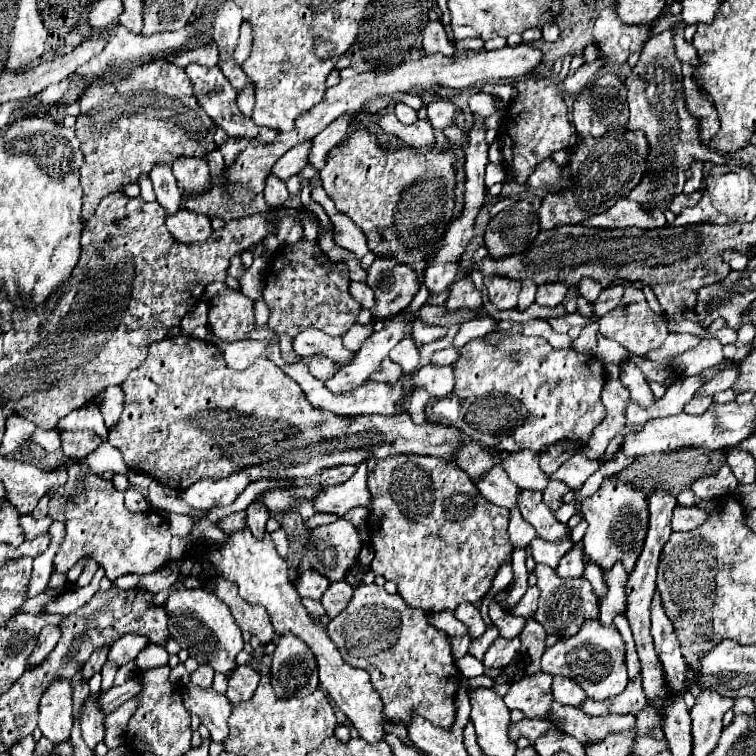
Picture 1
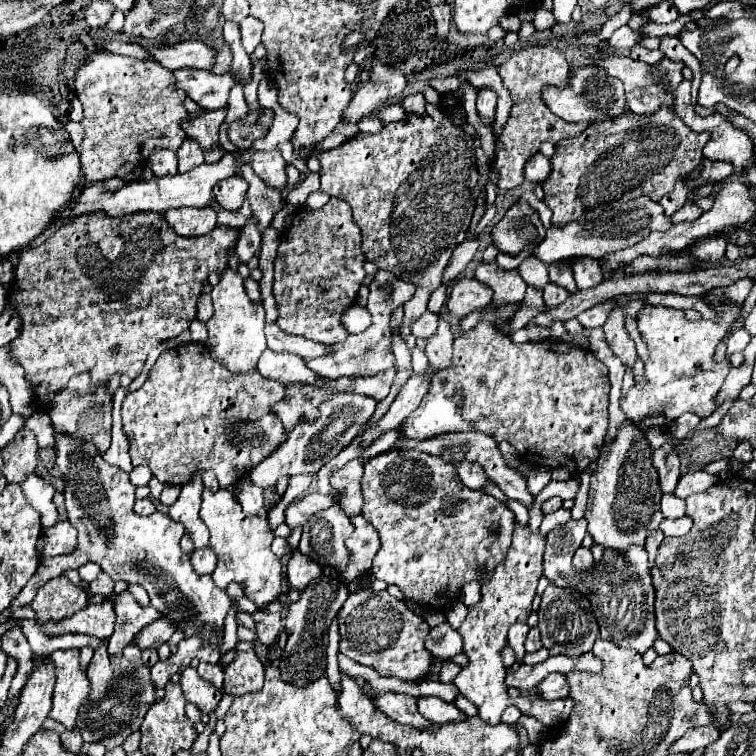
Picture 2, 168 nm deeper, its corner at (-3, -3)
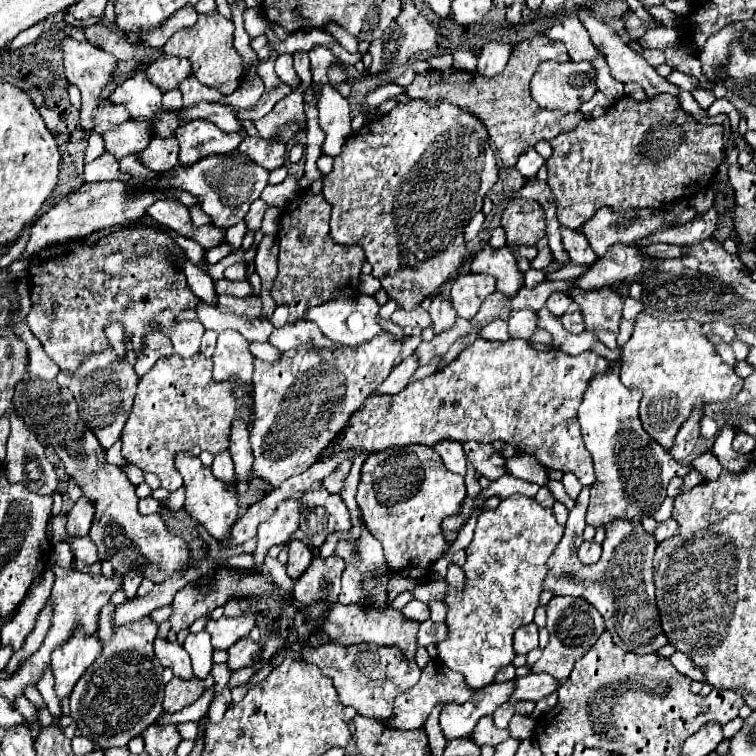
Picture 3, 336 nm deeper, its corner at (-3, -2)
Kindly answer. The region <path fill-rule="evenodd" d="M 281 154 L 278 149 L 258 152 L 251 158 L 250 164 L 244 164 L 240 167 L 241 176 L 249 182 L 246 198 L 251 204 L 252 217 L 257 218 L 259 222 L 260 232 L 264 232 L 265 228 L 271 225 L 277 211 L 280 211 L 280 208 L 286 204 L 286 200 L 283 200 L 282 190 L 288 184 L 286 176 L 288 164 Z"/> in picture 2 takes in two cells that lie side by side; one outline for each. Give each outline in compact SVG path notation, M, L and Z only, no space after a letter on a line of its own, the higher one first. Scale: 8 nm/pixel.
M278 149L258 152L251 158L251 168L261 181L270 187L283 190L287 187L286 166L287 162Z
M250 164L242 165L240 173L249 182L246 198L251 204L252 217L257 218L260 232L264 232L265 228L271 225L277 211L286 204L286 200L283 200L283 192L261 181Z

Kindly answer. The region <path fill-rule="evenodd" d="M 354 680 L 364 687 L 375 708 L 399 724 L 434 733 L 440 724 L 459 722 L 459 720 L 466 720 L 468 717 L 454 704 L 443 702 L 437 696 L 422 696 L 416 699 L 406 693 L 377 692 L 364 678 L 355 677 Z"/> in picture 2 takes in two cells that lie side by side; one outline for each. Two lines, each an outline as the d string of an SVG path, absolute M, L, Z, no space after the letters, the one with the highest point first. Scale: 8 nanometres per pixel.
M355 677L354 680L360 683L371 703L385 716L388 716L393 722L408 725L415 728L425 729L427 732L434 733L438 725L426 720L417 708L417 699L410 694L399 694L397 692L377 692L367 680L361 677Z
M422 696L417 699L419 713L433 724L447 724L447 722L459 722L466 720L468 716L461 712L454 704L443 702L437 696Z

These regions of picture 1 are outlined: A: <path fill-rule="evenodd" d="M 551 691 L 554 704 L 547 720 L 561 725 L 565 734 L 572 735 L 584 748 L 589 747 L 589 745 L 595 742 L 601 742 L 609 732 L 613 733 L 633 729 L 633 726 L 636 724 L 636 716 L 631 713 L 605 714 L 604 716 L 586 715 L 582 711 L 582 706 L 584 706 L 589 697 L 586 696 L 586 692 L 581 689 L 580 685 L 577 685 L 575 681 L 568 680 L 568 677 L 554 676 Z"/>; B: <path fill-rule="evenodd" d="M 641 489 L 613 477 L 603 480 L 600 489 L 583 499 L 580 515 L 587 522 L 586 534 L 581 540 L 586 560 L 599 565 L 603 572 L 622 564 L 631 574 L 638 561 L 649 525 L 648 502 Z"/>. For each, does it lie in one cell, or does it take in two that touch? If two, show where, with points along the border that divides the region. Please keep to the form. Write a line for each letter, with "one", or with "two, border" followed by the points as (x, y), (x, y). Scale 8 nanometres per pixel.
A: two, border (554, 702), (556, 701), (564, 705), (569, 704), (581, 709)
B: one

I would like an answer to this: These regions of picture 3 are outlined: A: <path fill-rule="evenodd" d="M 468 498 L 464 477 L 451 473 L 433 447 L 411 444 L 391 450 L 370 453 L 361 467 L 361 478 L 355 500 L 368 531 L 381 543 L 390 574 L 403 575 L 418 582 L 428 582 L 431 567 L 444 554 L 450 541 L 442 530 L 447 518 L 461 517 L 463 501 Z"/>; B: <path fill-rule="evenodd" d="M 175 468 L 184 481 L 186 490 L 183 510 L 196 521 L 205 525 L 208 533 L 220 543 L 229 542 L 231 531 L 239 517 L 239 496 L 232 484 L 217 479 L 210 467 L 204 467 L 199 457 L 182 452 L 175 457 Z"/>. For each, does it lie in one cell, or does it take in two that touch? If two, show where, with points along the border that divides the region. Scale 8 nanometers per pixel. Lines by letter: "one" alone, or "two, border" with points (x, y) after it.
A: one
B: one

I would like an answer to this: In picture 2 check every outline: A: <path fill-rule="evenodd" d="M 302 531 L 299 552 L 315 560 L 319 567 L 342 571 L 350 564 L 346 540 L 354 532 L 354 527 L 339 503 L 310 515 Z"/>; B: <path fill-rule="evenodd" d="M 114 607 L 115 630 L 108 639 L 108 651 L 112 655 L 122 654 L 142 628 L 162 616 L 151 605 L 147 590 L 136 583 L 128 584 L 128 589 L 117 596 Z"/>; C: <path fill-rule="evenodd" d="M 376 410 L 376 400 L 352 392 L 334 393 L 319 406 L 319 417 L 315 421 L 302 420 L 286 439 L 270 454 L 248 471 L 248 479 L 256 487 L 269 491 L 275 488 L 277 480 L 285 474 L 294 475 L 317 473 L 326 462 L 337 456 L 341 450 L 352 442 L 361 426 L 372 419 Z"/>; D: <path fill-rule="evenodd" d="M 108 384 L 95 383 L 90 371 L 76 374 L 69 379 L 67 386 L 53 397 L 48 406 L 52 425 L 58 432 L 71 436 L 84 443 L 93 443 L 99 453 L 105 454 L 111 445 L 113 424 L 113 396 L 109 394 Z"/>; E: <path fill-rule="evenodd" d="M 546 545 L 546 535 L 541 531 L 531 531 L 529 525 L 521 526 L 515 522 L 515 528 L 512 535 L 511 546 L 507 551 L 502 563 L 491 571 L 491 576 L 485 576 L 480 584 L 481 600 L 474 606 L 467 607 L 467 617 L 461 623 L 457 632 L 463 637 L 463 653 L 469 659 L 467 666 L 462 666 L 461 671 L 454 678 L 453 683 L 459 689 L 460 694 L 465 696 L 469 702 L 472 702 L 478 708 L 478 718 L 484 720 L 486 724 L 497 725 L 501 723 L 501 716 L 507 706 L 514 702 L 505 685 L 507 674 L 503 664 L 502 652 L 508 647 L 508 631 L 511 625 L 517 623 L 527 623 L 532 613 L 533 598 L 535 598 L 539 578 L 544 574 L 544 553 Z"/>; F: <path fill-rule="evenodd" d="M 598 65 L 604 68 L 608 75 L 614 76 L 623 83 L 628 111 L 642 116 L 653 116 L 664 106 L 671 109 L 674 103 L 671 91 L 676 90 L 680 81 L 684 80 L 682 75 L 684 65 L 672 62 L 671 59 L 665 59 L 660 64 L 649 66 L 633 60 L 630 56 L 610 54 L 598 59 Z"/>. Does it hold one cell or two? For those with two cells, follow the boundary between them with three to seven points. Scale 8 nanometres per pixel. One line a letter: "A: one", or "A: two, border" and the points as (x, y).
A: one
B: two, border (128, 589), (141, 605), (150, 605)
C: one
D: one
E: one
F: one

